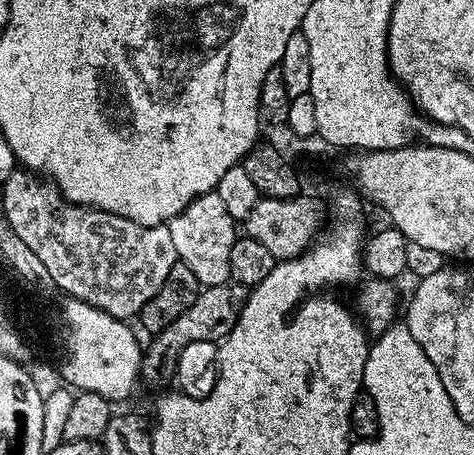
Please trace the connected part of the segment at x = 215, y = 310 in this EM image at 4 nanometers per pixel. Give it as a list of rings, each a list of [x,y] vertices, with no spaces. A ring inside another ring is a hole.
[[[233,282],[202,288],[196,302],[192,302],[192,306],[188,306],[188,310],[184,310],[184,314],[180,314],[180,318],[176,318],[176,322],[172,322],[172,326],[157,333],[151,343],[144,348],[141,383],[143,385],[151,384],[154,388],[162,388],[168,382],[170,384],[175,379],[181,352],[189,343],[210,342],[217,345],[222,341],[230,333],[232,326],[236,326],[236,322],[240,318],[240,310],[246,305],[247,295],[248,290],[243,284]]]

